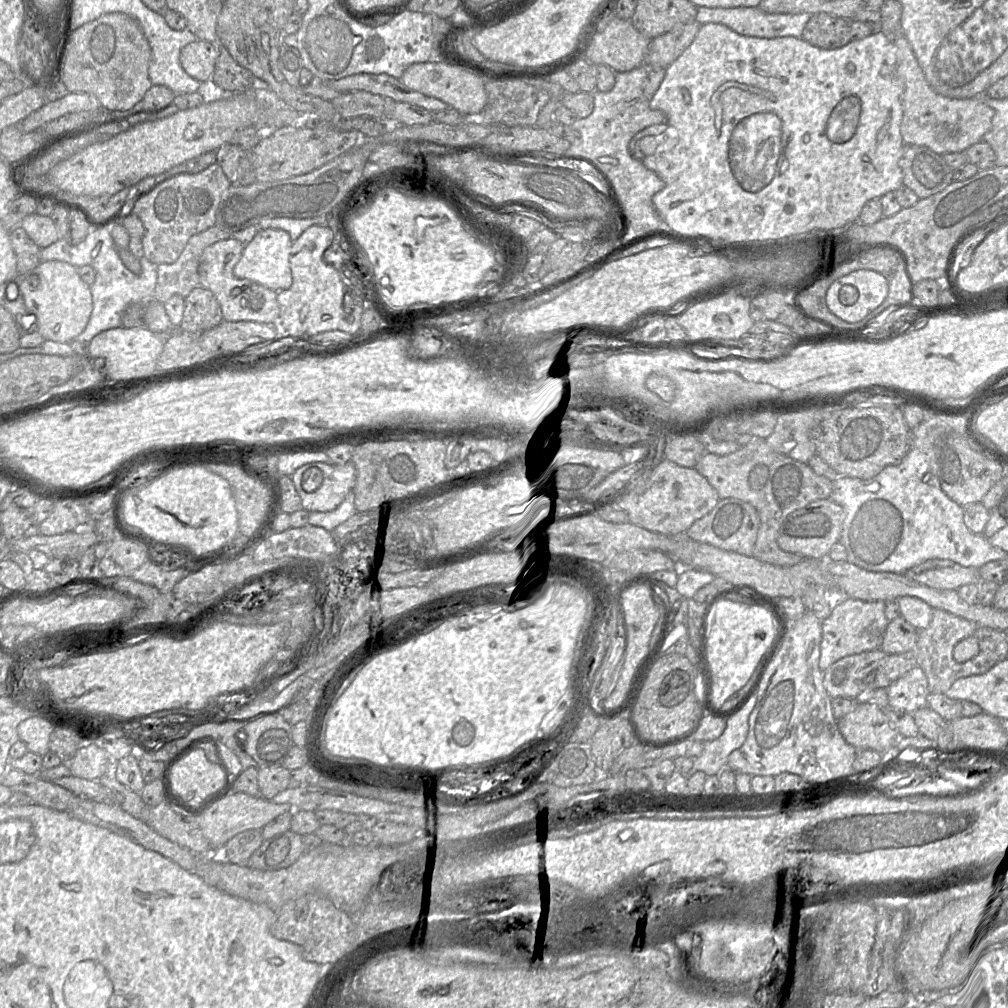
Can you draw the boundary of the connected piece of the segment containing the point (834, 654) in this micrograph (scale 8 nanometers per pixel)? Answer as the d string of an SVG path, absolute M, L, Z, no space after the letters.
M847 598L837 604L832 610L830 616L822 621L822 641L820 644L819 667L825 671L833 663L843 657L860 654L876 649L880 649L884 640L884 635L889 624L885 615L886 601L864 601L854 598Z

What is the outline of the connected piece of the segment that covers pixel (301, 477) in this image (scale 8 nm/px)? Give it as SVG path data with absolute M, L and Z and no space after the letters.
M352 461L345 464L311 462L297 468L291 480L306 511L335 510L353 489L356 469Z

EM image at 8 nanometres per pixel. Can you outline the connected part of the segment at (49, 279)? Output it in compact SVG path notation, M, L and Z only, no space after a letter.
M41 261L30 273L39 278L39 284L36 287L30 284L30 274L21 275L16 284L23 295L26 306L37 316L38 332L46 340L56 342L74 341L85 329L93 310L90 286L81 279L77 267L63 261Z

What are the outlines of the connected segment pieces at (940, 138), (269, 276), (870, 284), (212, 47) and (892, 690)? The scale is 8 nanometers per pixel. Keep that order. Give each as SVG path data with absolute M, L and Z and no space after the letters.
M892 38L898 57L897 71L903 82L903 118L900 133L905 144L924 146L943 155L964 152L982 141L991 129L994 110L984 102L983 96L973 98L949 98L935 92L926 80L924 72L906 39Z
M261 229L252 241L245 245L241 258L233 269L237 278L248 279L274 291L282 291L291 287L292 274L290 269L290 235L281 229Z
M857 270L835 280L825 300L833 315L856 323L877 309L888 293L888 281L883 275L872 270Z
M196 40L184 46L180 52L180 64L185 72L199 82L211 79L221 42Z
M916 666L887 688L888 708L895 711L913 713L927 707L930 694L924 671Z

